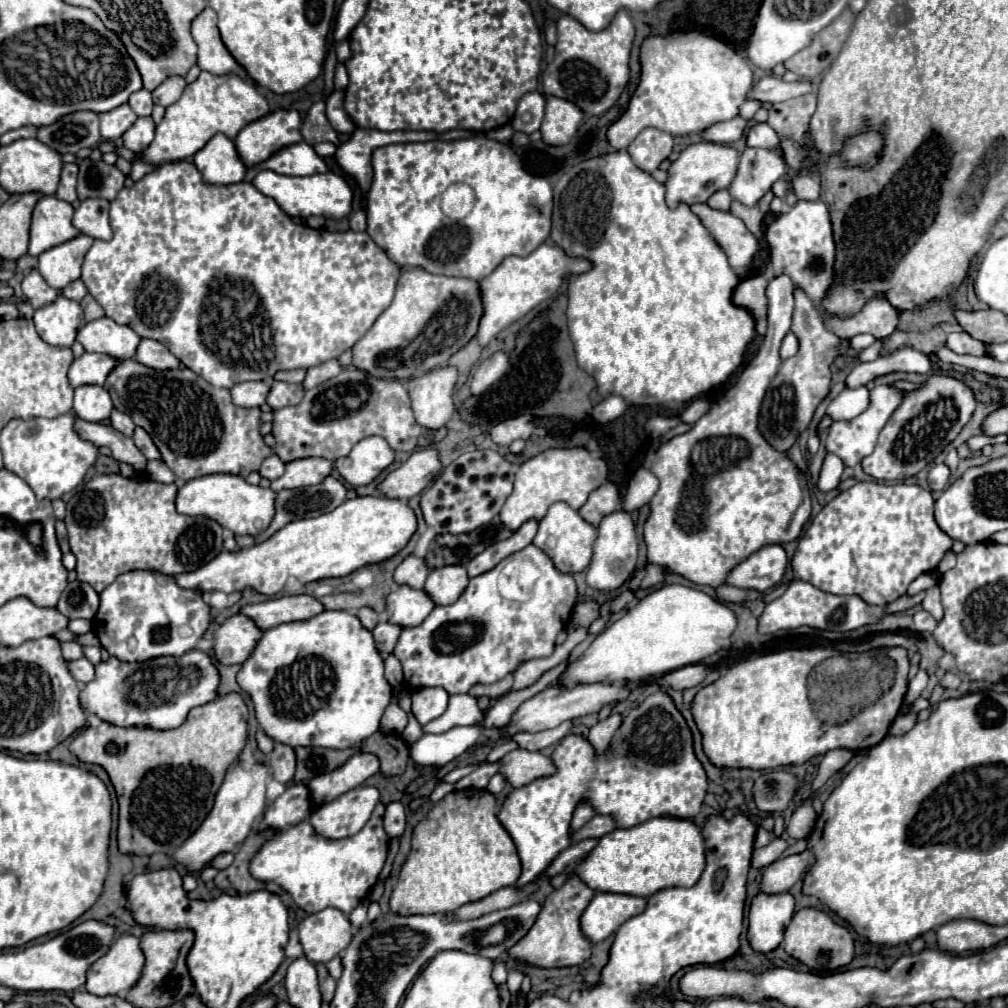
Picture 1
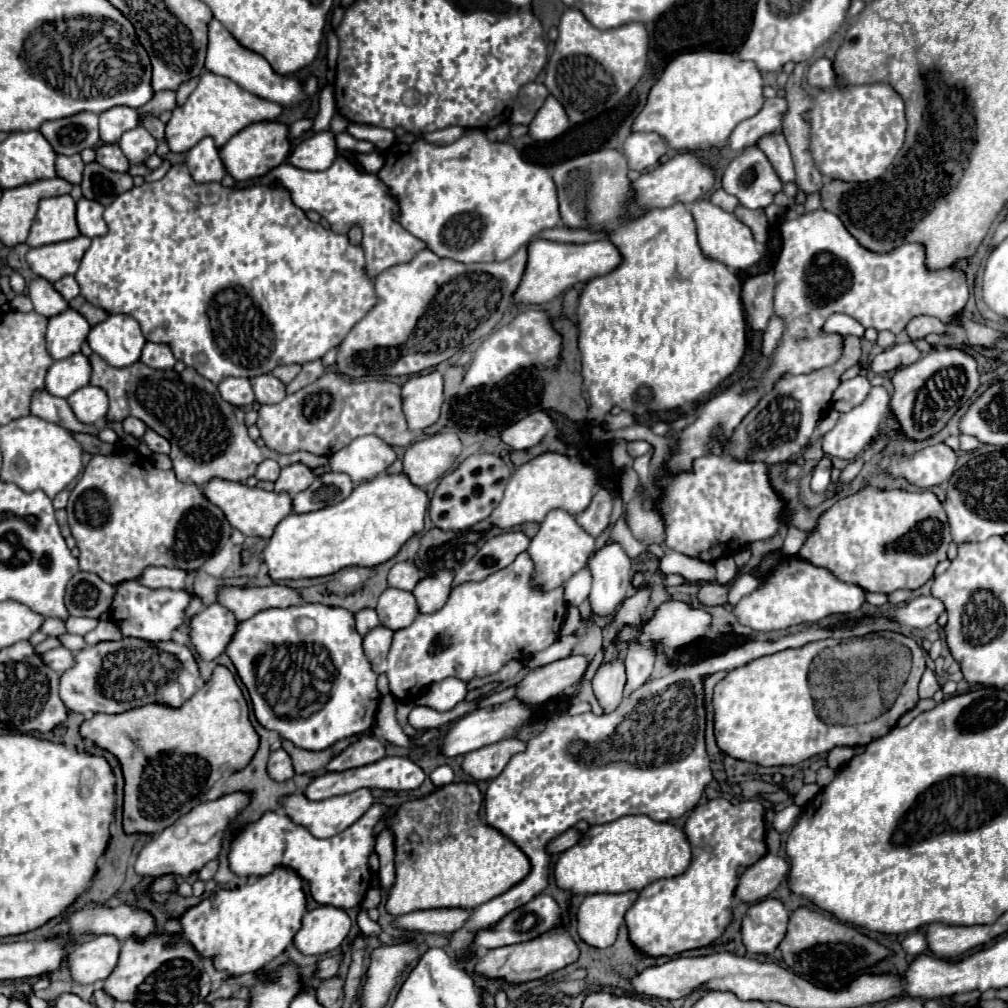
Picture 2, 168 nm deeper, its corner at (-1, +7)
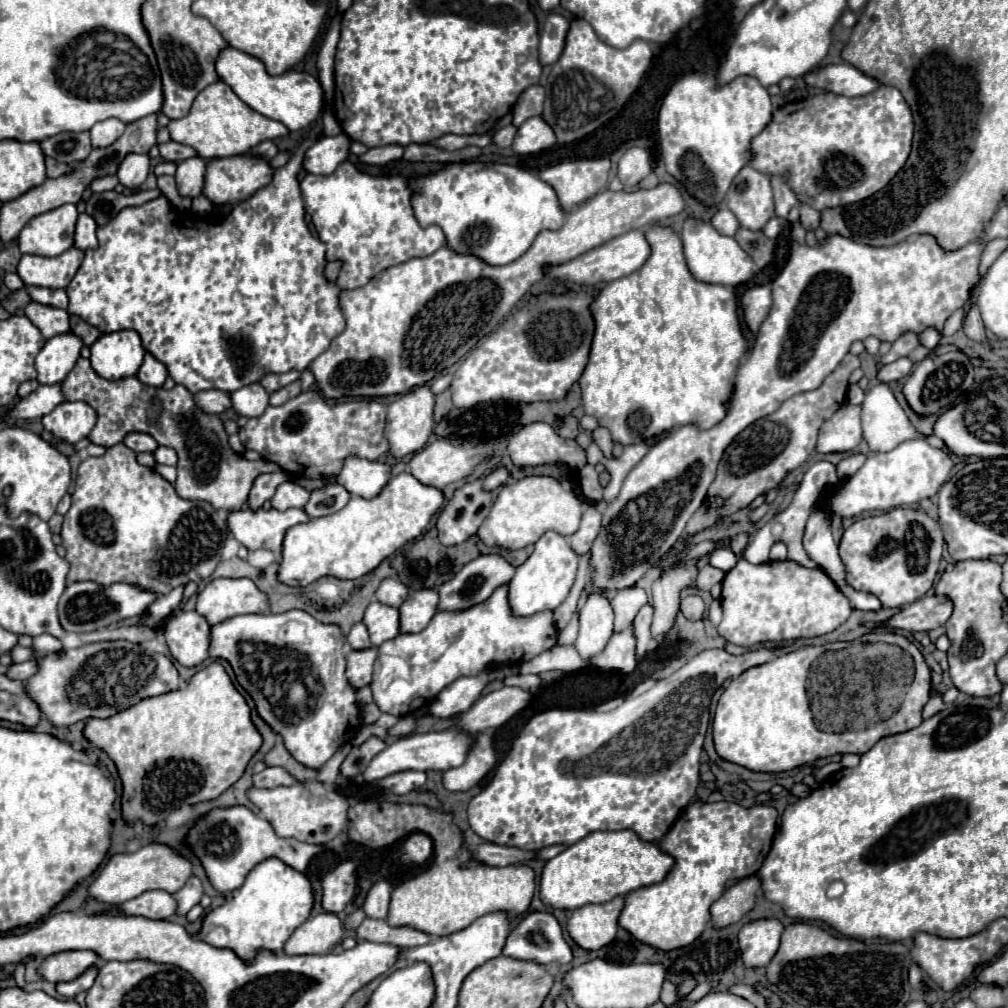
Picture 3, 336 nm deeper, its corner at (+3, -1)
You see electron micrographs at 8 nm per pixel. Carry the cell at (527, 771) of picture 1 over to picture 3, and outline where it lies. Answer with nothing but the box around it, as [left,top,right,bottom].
[444,733,498,791]

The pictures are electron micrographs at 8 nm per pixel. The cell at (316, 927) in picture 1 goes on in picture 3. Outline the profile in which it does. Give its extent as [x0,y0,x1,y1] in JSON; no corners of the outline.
[286,913,344,955]

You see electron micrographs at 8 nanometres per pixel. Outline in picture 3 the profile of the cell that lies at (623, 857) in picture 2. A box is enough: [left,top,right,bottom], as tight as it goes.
[540,831,674,909]

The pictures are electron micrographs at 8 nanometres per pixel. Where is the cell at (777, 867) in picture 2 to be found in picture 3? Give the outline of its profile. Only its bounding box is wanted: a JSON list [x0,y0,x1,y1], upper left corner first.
[710,875,758,929]

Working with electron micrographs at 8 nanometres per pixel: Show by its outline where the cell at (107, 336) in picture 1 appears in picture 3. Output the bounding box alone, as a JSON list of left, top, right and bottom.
[90,331,146,381]

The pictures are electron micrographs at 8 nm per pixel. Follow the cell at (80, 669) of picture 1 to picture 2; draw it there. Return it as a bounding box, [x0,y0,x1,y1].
[42,647,74,673]

